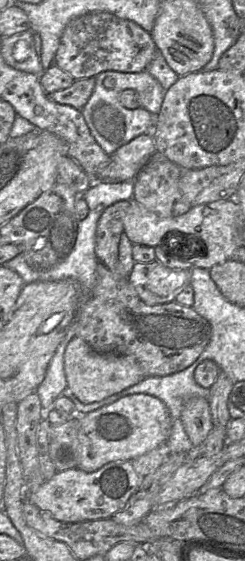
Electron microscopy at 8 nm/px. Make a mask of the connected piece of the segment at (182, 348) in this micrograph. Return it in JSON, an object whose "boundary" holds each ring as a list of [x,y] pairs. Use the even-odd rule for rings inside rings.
{"boundary":[[[131,200],[119,201],[106,208],[99,218],[95,244],[96,285],[89,299],[81,303],[77,311],[75,336],[83,339],[96,352],[132,356],[138,362],[144,377],[167,376],[185,370],[198,359],[210,341],[211,327],[192,307],[176,301],[153,306],[145,304],[128,277],[118,272],[119,243],[124,233],[124,217],[130,206]]]}

